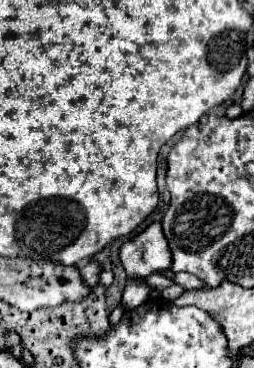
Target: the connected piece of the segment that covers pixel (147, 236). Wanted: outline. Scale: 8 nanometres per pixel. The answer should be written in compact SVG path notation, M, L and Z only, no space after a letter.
M151 223L143 233L139 233L135 239L123 243L121 251L119 251L119 257L121 257L121 263L127 271L127 287L125 287L125 293L123 293L123 299L121 299L121 305L125 309L131 309L131 307L139 307L141 303L145 303L151 295L151 291L155 291L155 287L151 287L147 283L147 277L153 275L153 273L159 273L159 271L165 271L165 269L171 269L171 251L169 251L169 245L167 245L167 239L161 231L161 223Z

